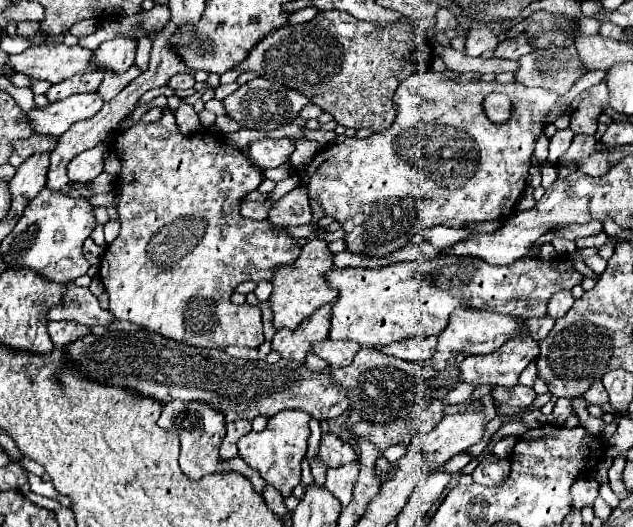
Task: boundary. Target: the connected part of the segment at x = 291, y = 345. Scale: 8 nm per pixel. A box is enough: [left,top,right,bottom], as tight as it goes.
[272,303,334,361]

